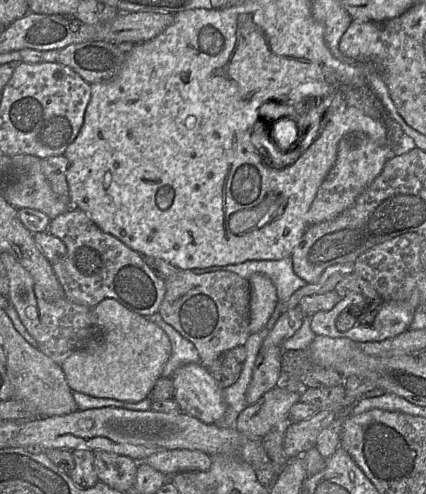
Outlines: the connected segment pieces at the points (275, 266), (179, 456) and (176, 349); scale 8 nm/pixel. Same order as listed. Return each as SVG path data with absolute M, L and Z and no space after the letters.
M283 258L281 260L253 260L240 264L192 269L191 271L195 274L212 271L230 271L247 280L254 273L262 273L270 278L275 285L278 301L280 302L288 300L297 290L307 284L295 274L291 258Z
M173 449L154 453L143 460L167 476L179 472L208 471L212 457L200 450Z
M157 312L147 318L152 318L152 321L167 334L171 343L171 355L162 369L161 377L172 378L175 371L181 366L188 363L200 363L196 347L166 323L160 313Z

